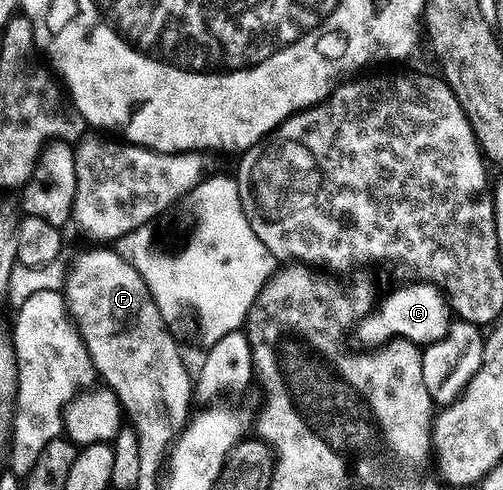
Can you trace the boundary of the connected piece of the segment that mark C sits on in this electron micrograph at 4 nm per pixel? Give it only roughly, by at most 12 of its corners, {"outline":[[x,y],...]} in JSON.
{"outline":[[411,283],[380,297],[354,325],[364,347],[423,347],[450,324],[447,298]]}

